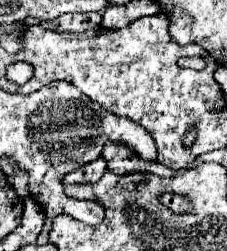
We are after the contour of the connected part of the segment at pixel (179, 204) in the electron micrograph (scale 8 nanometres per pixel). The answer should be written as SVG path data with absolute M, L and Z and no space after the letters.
M163 194L163 198L161 198L161 200L163 200L163 204L165 204L167 208L171 206L171 210L173 210L173 212L183 212L183 210L187 210L187 206L189 206L189 204L185 202L185 198L175 196L175 194L169 194L169 196L167 196L167 194Z

